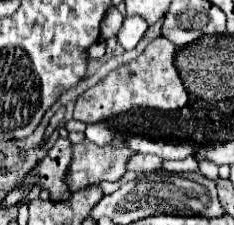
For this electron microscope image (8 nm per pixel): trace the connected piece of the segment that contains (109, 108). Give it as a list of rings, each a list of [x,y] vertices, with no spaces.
[[[163,36],[155,38],[139,58],[123,64],[119,70],[109,72],[101,82],[97,82],[93,88],[81,94],[77,98],[73,118],[85,124],[92,124],[129,112],[133,108],[155,108],[167,112],[181,110],[187,104],[187,90],[179,78],[173,60],[175,60],[175,46]]]

